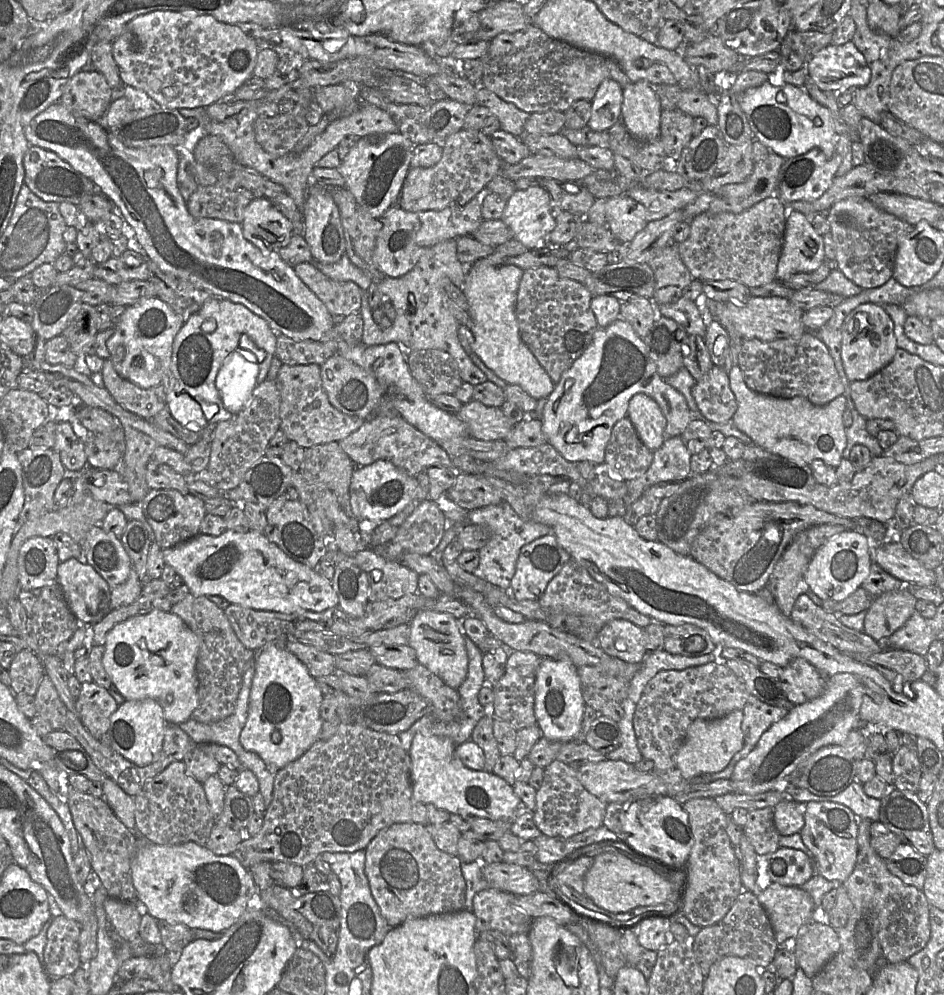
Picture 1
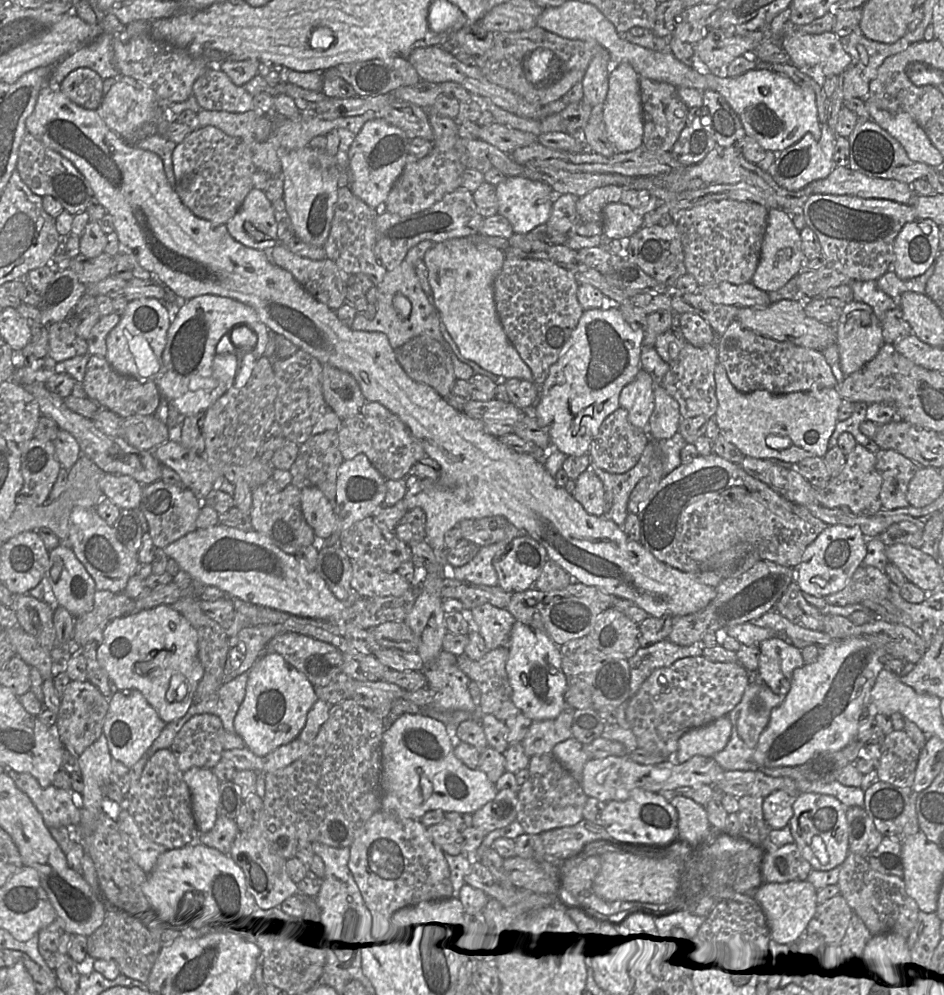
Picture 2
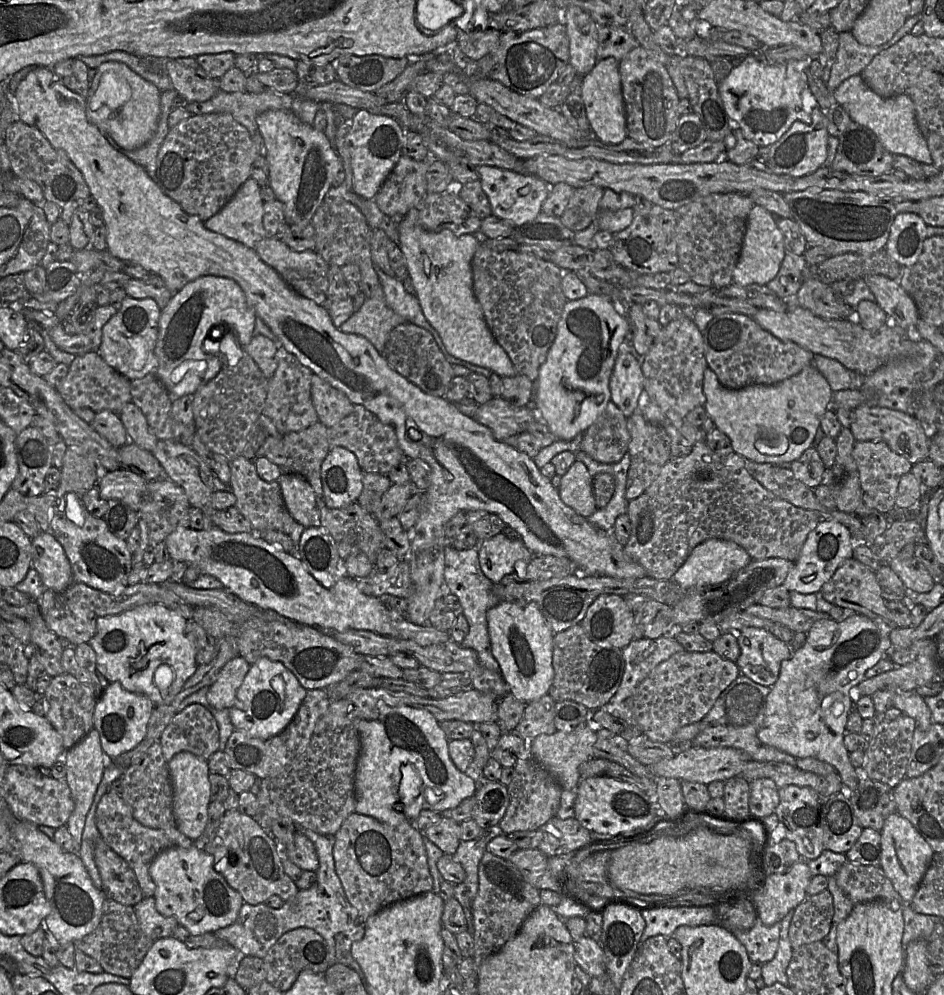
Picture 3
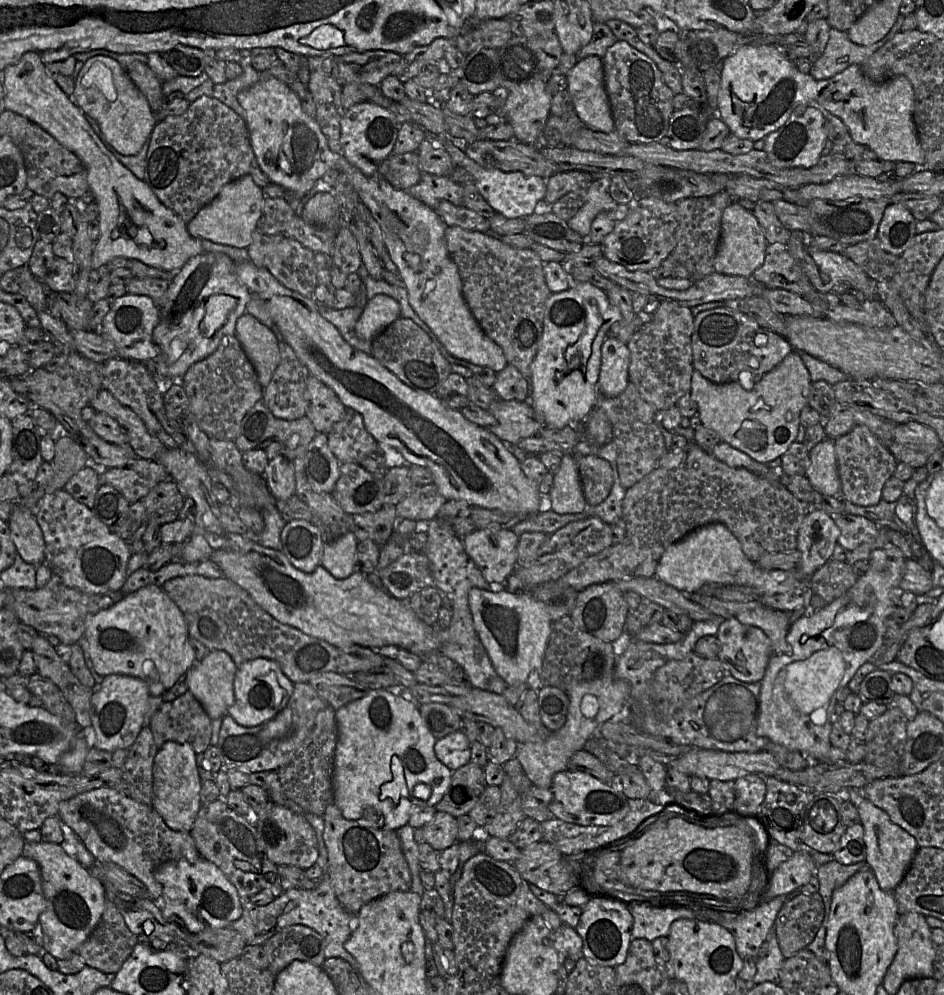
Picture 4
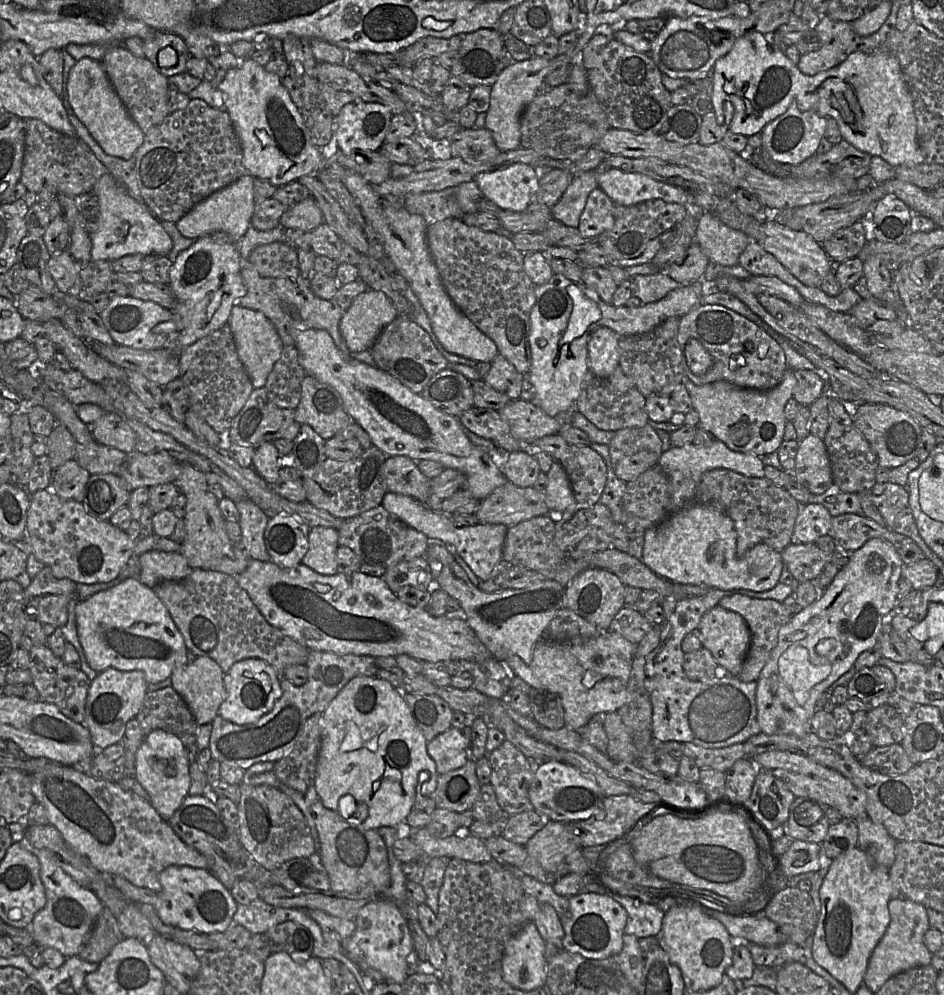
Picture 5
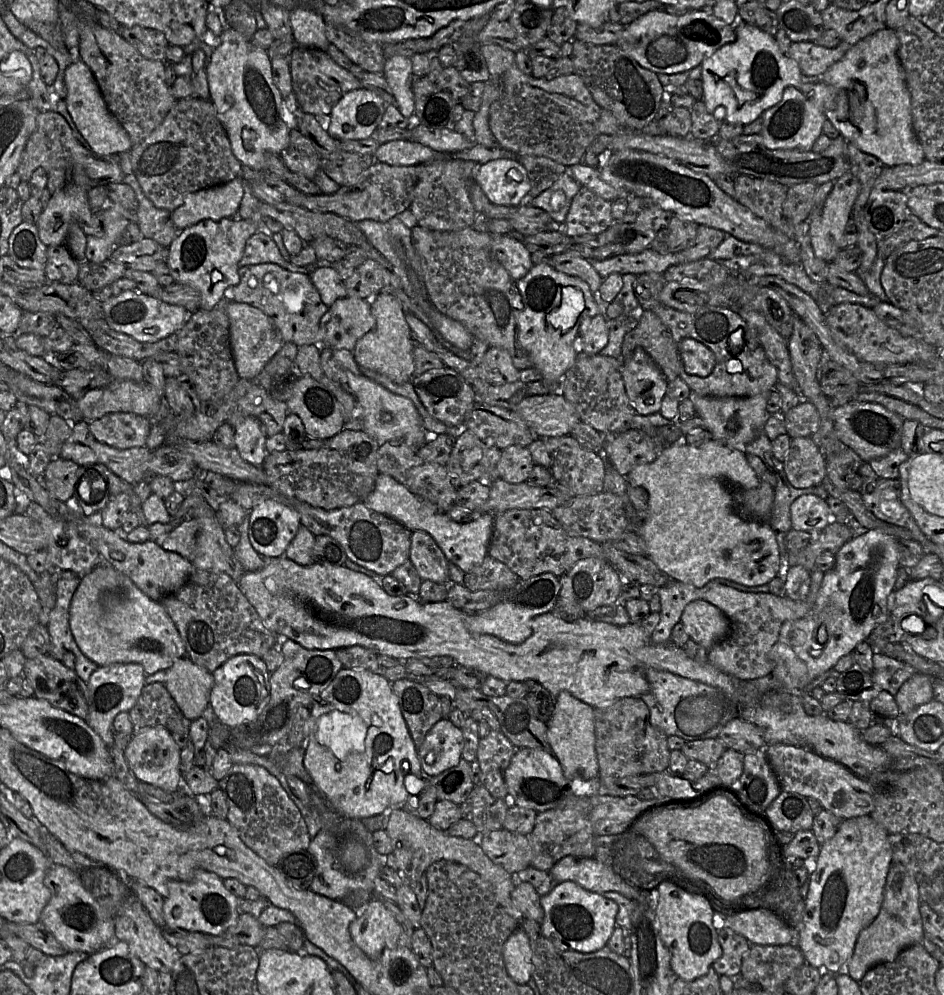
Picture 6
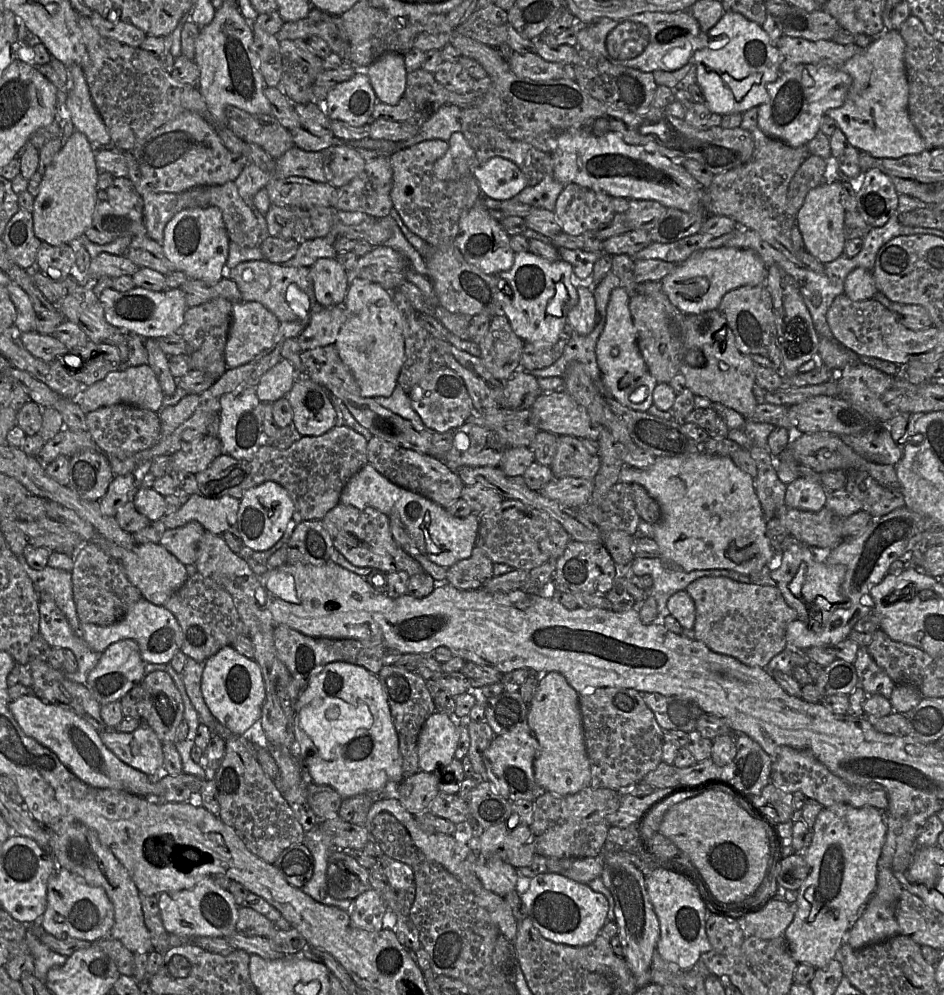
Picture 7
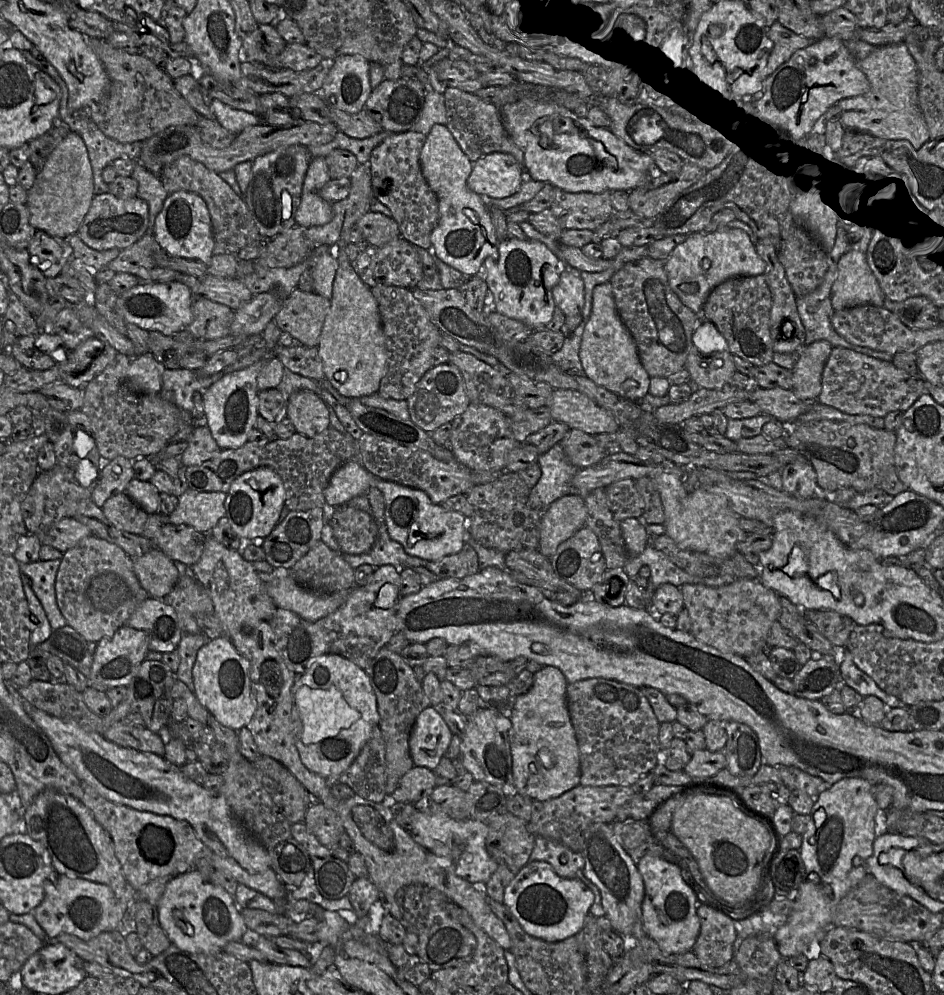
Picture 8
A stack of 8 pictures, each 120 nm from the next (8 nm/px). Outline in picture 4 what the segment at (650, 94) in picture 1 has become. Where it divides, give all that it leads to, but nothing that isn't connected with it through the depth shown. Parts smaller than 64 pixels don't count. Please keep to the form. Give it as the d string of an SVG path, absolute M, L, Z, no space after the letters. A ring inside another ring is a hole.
M589 56L579 60L566 74L567 91L569 92L574 110L585 126L590 129L610 133L615 130L611 108L604 86L604 70L601 57Z

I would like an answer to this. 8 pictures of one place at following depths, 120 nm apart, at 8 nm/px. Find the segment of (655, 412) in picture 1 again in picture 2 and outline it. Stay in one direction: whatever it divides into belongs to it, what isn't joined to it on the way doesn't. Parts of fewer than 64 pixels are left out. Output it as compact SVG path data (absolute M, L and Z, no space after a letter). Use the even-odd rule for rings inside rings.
M643 369L627 384L619 395L619 405L627 411L629 422L646 432L655 407L653 378Z

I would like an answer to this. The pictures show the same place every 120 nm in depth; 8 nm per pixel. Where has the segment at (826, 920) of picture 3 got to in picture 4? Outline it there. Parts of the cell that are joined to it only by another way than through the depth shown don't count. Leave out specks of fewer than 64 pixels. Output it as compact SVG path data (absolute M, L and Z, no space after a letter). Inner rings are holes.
M800 893L783 904L773 932L785 959L805 949L814 940L823 920L823 911L823 900L818 893Z

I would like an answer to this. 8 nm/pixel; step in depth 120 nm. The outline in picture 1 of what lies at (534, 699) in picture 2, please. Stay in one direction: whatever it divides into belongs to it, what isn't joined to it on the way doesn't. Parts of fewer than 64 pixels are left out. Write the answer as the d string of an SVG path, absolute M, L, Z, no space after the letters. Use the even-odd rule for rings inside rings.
M543 658L538 666L534 688L534 711L542 735L549 740L566 743L578 736L579 740L583 740L582 722L586 705L576 669L569 660L552 658Z

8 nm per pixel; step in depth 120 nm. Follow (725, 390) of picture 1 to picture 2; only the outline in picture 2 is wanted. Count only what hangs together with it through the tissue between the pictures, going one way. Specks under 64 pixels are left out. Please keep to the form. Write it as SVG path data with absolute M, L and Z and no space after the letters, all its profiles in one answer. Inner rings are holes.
M687 344L681 352L679 359L669 363L671 369L662 379L661 385L679 403L682 419L704 415L714 417L718 400L716 396L715 368L718 364L718 352L715 345L696 347Z

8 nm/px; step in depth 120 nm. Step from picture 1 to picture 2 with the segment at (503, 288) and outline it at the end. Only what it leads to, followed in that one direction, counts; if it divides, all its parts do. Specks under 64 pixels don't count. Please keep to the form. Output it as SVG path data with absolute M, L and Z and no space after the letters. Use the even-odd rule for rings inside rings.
M453 238L436 243L425 253L423 262L428 271L432 303L440 315L444 328L457 345L461 356L499 377L533 381L531 369L509 341L496 310L493 284L502 269L505 258L502 250L468 238Z

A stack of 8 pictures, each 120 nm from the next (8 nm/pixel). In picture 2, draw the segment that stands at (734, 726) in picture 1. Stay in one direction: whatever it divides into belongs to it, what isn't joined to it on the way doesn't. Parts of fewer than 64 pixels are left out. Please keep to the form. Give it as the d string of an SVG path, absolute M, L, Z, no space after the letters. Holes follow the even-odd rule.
M727 716L691 729L679 739L673 760L683 763L695 755L713 757L726 747L731 731L732 724Z

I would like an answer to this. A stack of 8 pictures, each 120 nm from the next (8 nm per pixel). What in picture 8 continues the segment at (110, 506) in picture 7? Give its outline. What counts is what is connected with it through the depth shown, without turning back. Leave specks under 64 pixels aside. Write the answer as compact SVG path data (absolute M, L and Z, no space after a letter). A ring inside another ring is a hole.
M125 457L104 460L100 479L95 483L92 500L98 507L114 494L125 492L128 484L134 478L132 461Z

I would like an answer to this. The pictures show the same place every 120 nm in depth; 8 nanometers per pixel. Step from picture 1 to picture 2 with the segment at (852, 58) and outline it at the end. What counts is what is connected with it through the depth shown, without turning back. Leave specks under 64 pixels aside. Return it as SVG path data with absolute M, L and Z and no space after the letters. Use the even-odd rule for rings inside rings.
M799 29L783 36L780 45L789 55L790 62L802 73L814 79L822 79L828 76L839 76L851 64L851 56L845 51L840 37L834 32L821 34L808 34Z

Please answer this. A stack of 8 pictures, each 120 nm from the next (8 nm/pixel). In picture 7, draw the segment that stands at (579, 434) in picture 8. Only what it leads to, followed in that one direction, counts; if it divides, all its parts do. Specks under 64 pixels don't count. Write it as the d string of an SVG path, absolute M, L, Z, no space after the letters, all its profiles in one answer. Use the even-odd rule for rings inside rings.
M564 435L558 437L556 453L549 467L553 478L594 480L600 469L600 457L591 454L581 439Z

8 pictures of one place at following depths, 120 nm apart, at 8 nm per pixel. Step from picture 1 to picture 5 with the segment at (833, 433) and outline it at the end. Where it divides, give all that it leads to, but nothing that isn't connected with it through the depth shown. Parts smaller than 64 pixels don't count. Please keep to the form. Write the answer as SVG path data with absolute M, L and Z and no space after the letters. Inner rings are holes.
M790 368L785 371L782 381L769 390L743 388L724 380L697 385L685 378L686 389L699 414L699 427L731 450L759 457L778 452L781 447L787 423L785 406L793 398L796 385Z

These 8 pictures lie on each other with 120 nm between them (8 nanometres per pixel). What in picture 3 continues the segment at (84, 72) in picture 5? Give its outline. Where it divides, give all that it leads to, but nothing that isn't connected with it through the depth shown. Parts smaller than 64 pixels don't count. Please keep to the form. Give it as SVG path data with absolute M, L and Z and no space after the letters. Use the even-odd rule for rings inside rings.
M117 61L102 63L95 70L91 69L90 86L86 97L87 114L99 128L103 128L115 142L126 150L144 146L155 134L160 115L161 91L152 83L142 78L126 64Z

